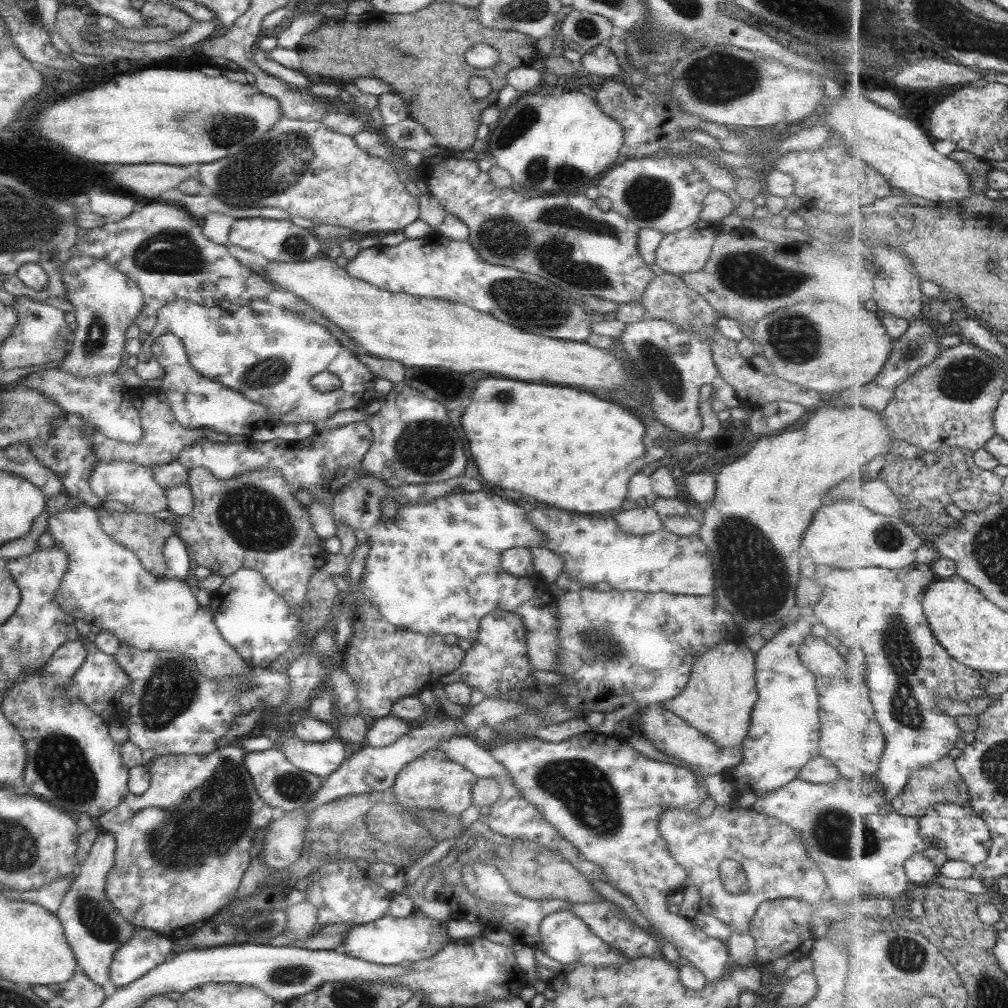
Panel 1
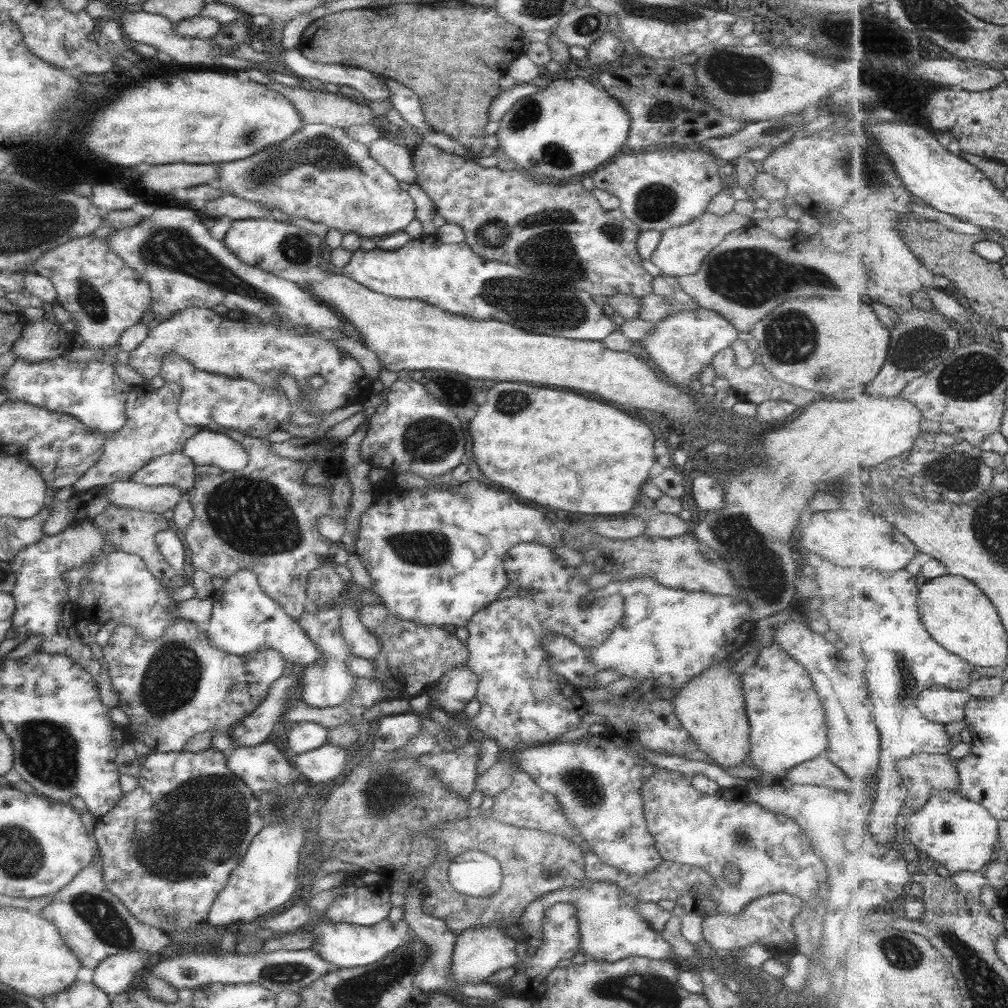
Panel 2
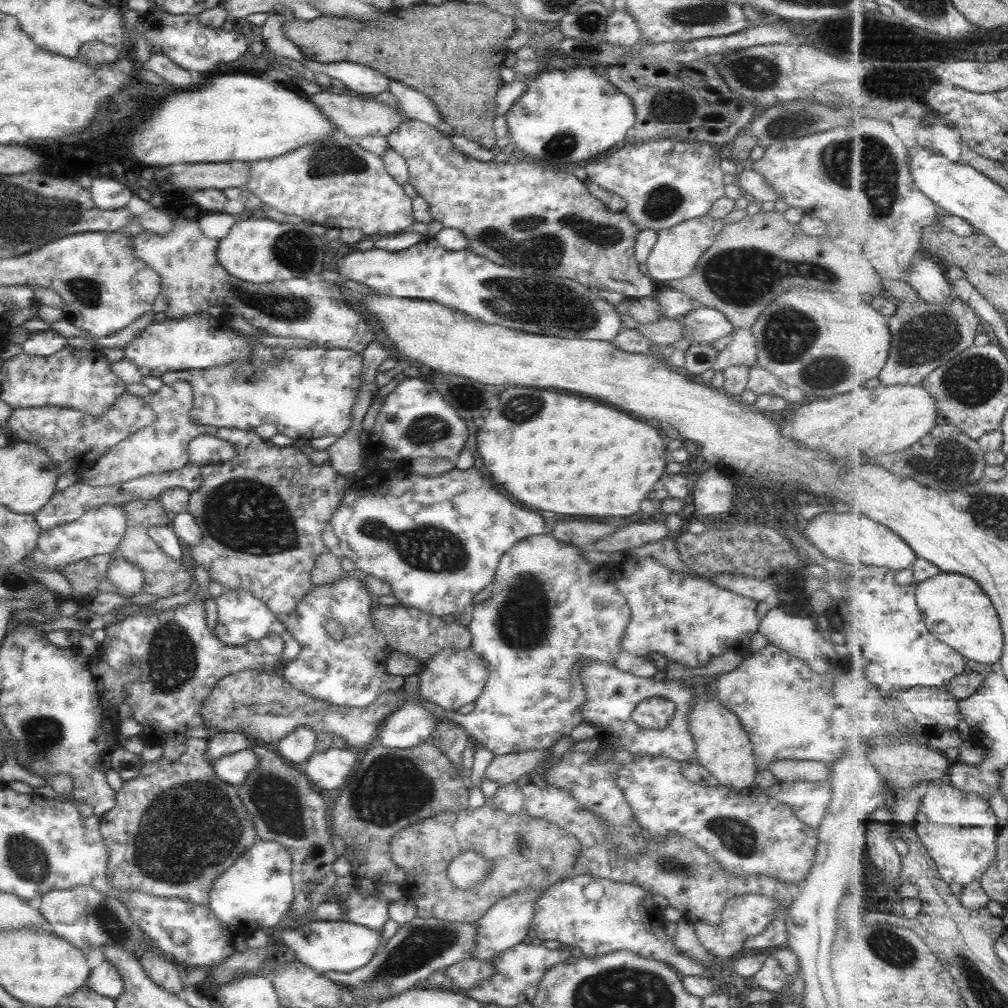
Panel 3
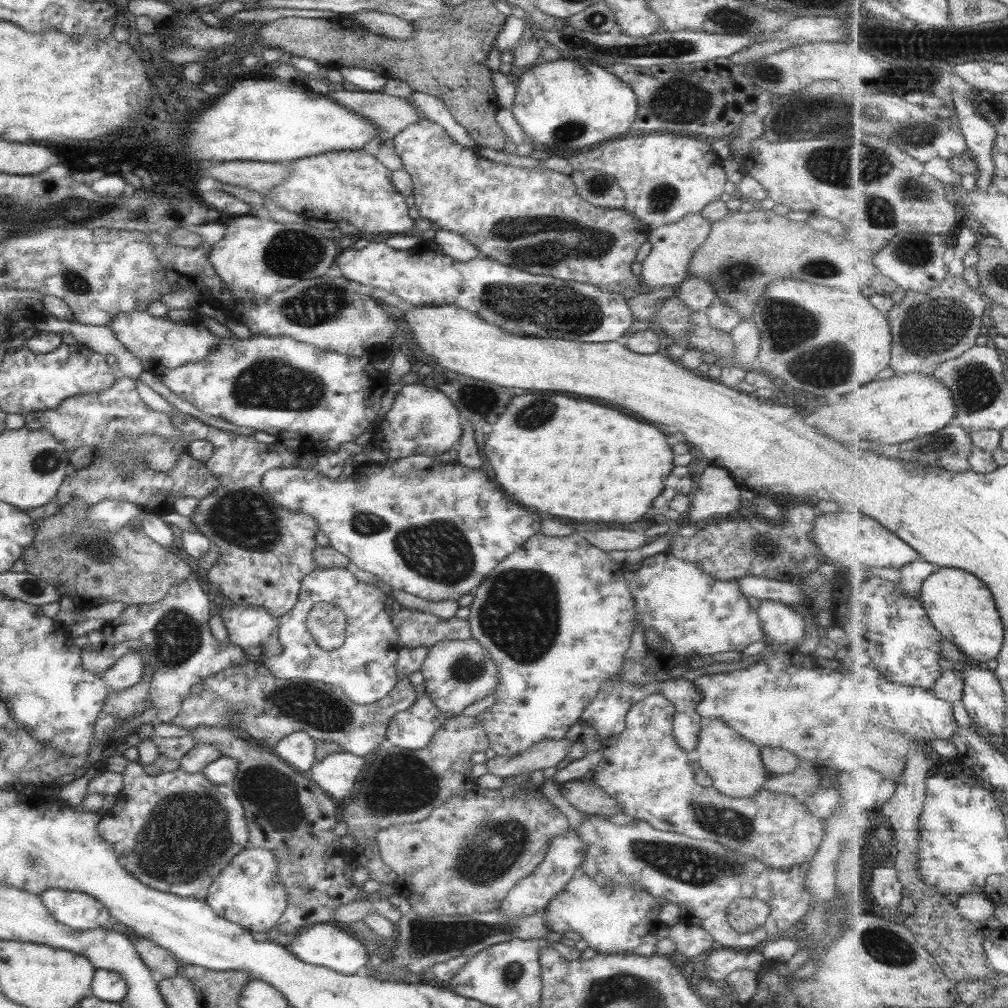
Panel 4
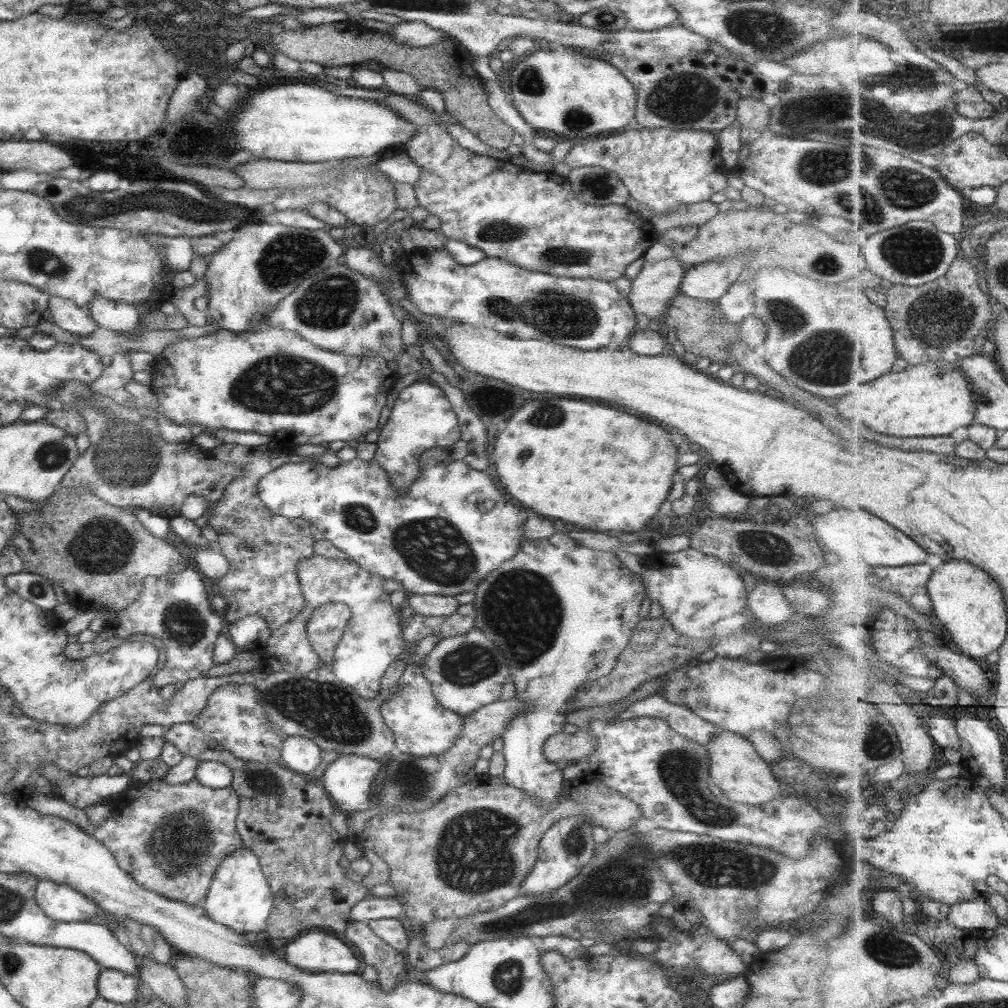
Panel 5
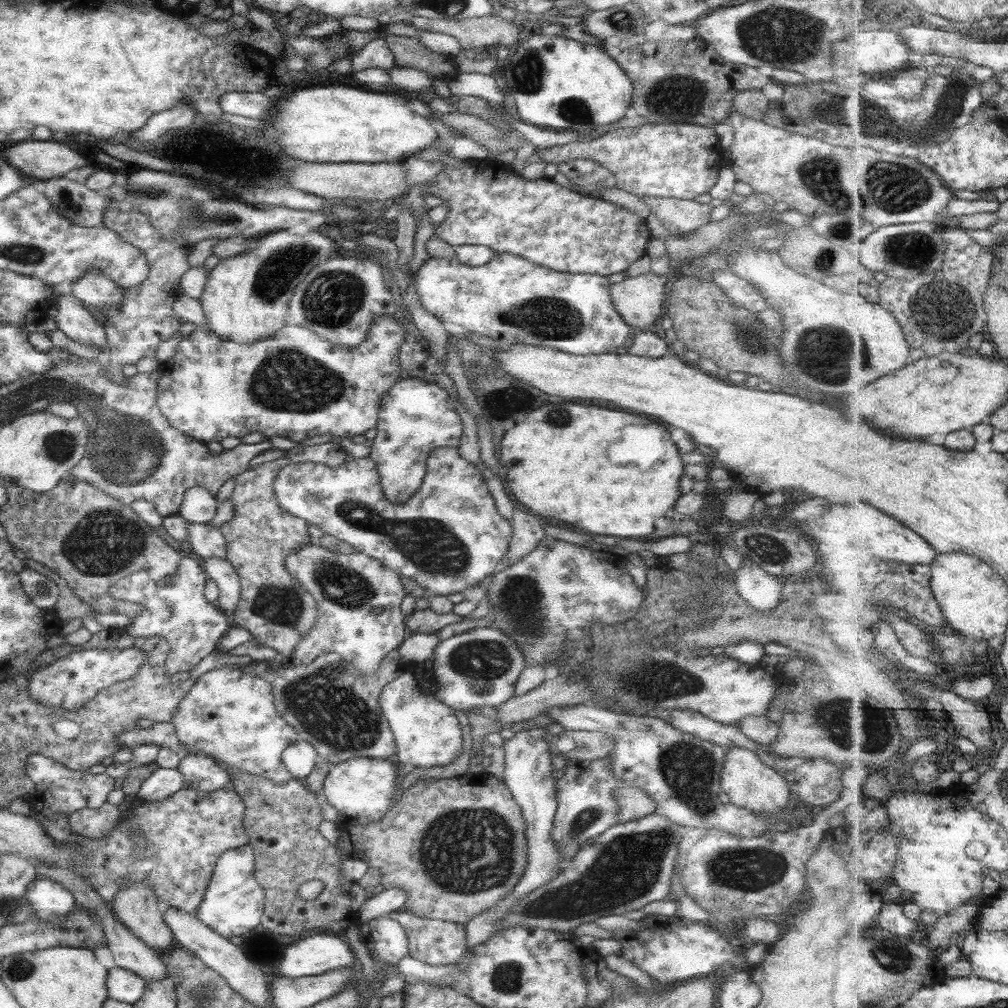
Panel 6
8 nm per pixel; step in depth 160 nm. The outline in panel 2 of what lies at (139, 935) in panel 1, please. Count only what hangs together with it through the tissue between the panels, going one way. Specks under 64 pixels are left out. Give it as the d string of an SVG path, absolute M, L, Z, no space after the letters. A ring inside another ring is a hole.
M147 951L110 954L94 968L91 984L105 992L111 1000L127 990L129 984L142 975L152 955Z

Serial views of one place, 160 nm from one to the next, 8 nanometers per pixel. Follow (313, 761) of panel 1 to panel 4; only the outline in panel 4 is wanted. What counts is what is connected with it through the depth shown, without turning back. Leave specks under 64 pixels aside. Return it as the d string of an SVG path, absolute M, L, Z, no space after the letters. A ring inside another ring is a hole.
M333 752L316 761L305 774L309 774L317 788L326 792L331 798L348 800L351 790L355 788L354 782L361 766L363 758L345 752Z

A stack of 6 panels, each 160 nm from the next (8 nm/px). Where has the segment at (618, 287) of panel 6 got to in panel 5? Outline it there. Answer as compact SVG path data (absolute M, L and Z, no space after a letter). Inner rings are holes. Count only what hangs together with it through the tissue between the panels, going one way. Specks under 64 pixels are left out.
M674 256L644 261L635 278L630 280L631 288L625 298L637 314L655 319L666 309L667 300L678 293L684 271Z

